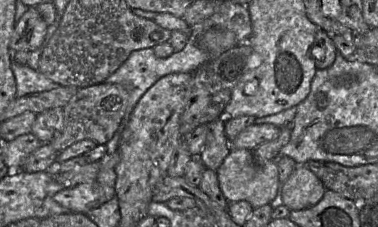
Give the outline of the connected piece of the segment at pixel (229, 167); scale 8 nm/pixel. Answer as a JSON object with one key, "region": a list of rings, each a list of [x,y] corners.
{"region":[[[231,149],[216,172],[221,191],[229,203],[247,201],[255,209],[269,204],[277,195],[279,177],[276,161],[259,164],[250,150]]]}

